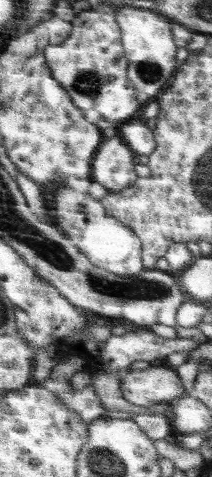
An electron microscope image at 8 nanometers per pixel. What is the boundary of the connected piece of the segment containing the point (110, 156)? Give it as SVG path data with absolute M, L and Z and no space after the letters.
M106 138L97 152L97 162L93 163L93 181L103 186L109 193L125 191L136 183L133 172L133 154L121 138Z

